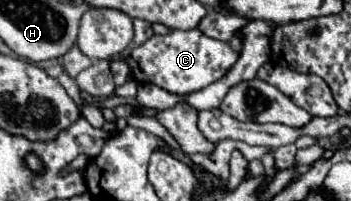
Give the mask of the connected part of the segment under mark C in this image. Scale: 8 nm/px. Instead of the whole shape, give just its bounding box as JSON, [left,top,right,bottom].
[125,29,239,95]

